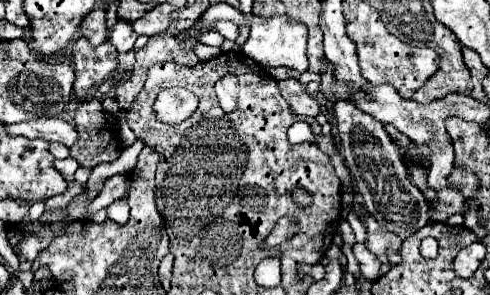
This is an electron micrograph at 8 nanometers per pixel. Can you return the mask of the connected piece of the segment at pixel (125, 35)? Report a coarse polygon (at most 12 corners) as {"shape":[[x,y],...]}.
{"shape":[[118,19],[110,41],[120,53],[134,49],[132,23]]}

